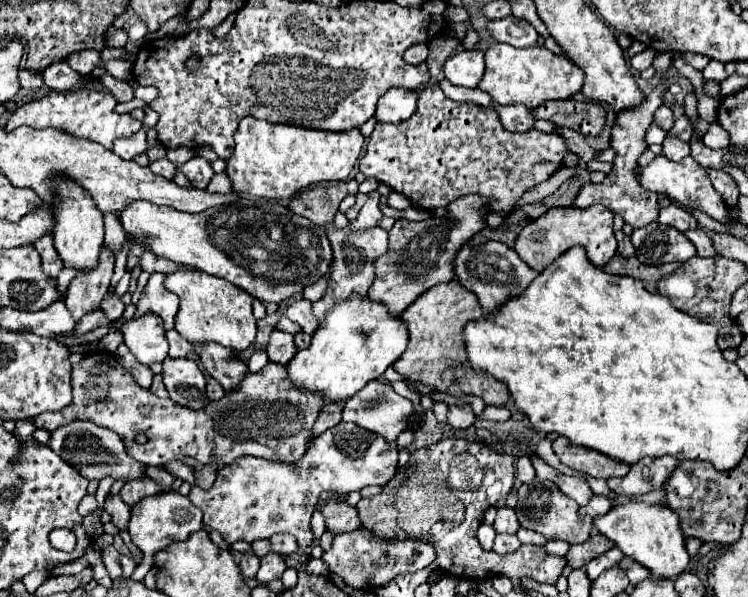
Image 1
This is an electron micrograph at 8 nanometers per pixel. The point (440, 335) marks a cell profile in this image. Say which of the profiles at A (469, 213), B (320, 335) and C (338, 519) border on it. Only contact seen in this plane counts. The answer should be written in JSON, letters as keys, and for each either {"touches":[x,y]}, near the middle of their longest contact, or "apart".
{"A":{"touches":[426,291]},"B":{"touches":[408,339]},"C":"apart"}

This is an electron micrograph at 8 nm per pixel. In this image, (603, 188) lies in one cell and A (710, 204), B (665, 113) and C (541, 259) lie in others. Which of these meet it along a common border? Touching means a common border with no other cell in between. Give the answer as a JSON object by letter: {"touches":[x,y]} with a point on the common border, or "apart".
{"A":{"touches":[649,190]},"B":{"touches":[654,112]},"C":{"touches":[594,203]}}

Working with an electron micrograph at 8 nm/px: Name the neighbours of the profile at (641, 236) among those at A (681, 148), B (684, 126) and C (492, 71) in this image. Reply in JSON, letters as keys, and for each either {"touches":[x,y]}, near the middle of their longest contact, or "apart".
{"A":"apart","B":"apart","C":"apart"}

